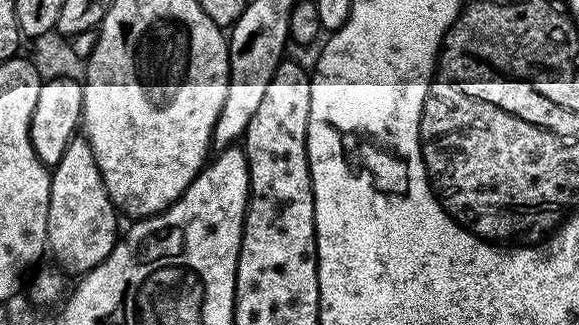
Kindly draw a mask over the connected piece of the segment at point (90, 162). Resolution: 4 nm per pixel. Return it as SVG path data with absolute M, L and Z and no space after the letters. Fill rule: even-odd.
M74 137L67 145L67 153L51 168L49 176L51 197L47 209L48 250L69 271L84 273L99 265L117 244L117 218L119 212L114 207L103 185L103 173L99 173L99 161L84 137Z

